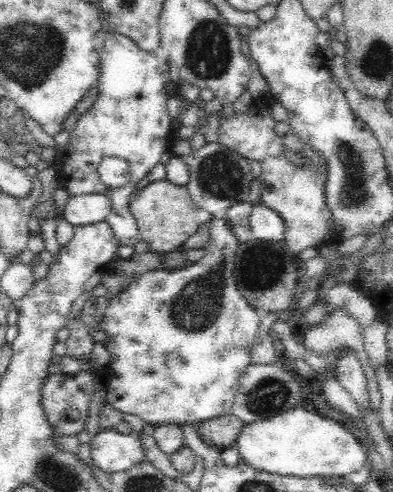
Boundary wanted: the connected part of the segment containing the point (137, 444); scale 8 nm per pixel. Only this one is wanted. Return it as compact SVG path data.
M101 430L89 443L92 463L106 473L127 471L145 458L140 435Z

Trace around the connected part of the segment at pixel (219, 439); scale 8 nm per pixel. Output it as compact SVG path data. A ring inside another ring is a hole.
M232 413L204 420L196 425L198 435L210 447L221 450L235 444L236 437L245 425Z

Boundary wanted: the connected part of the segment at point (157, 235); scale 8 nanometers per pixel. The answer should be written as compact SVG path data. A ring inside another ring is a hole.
M166 179L150 182L132 196L130 213L134 216L139 237L148 243L152 252L167 253L182 250L185 240L192 236L201 224L211 220L211 215L198 209L185 186L176 186Z

